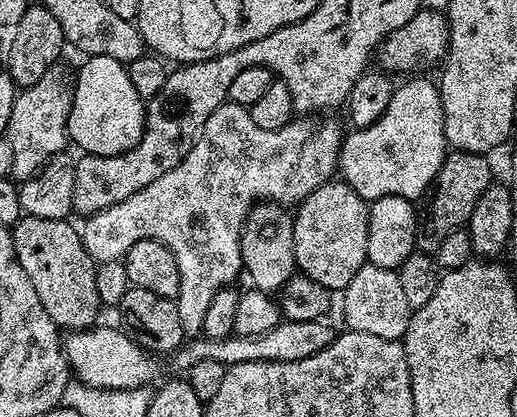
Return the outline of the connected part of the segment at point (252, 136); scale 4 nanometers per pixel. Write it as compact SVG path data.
M229 101L220 104L212 117L204 121L204 129L176 169L168 169L164 177L152 181L152 185L144 185L144 189L140 189L140 193L132 193L128 201L97 211L83 222L86 224L81 224L84 249L88 249L88 253L94 257L95 264L100 264L125 260L128 249L132 249L136 241L155 239L170 248L180 269L180 289L176 302L180 309L182 333L186 337L197 336L204 325L204 316L208 314L208 305L212 305L214 298L233 284L230 282L238 274L243 274L240 237L250 208L259 201L283 205L303 203L316 188L335 178L344 131L334 123L314 121L310 117L298 117L280 129L269 131L260 129L260 125L252 121L247 108Z

